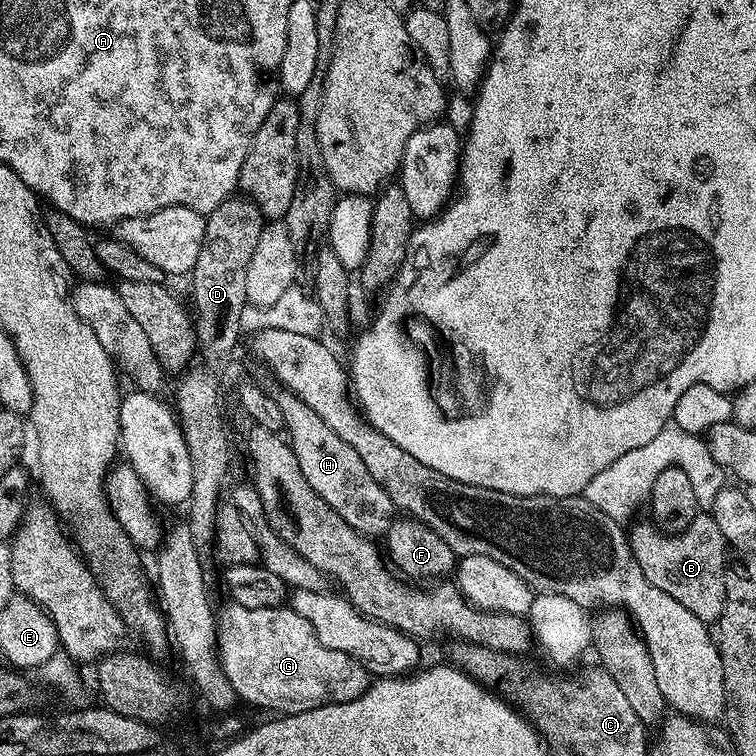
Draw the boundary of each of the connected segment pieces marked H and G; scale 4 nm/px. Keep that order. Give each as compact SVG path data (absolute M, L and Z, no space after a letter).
M280 390L275 393L275 399L282 410L286 439L294 450L294 458L298 458L298 466L306 477L306 482L350 526L355 532L369 538L380 538L387 533L398 510L390 502L390 494L374 482L370 470L366 470L362 458L358 458L358 450L350 446L350 442L342 442L310 406L306 406L304 400L298 399L287 390Z
M231 602L227 603L226 606L227 607L222 610L220 608L218 612L218 619L216 622L216 652L220 659L221 668L226 674L226 678L230 680L230 684L241 701L244 702L245 700L246 703L253 704L256 708L265 708L268 714L293 716L299 712L314 710L318 706L345 704L354 698L358 698L368 689L370 673L365 670L364 666L358 663L354 657L342 654L342 650L330 650L330 646L322 646L322 642L318 642L318 638L312 633L310 622L306 622L306 620L294 611L291 606L267 608L266 610L246 610L246 606L238 606Z

